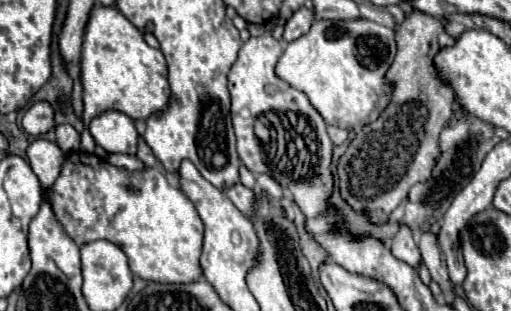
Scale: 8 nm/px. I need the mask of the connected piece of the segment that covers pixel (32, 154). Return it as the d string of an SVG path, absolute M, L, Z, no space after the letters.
M38 139L28 147L26 156L32 170L40 179L40 185L44 189L50 189L54 185L54 181L58 179L58 175L62 171L62 163L66 159L62 149L52 141Z

